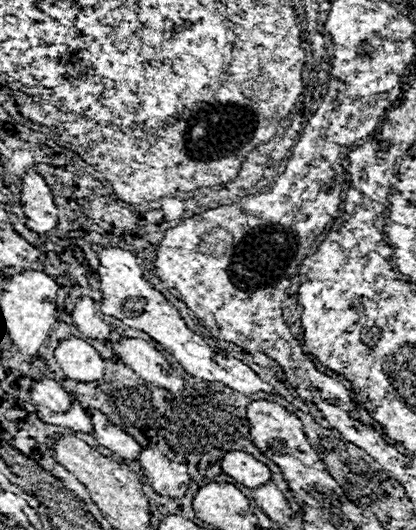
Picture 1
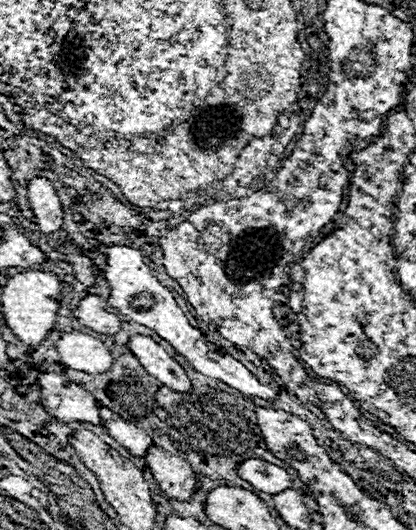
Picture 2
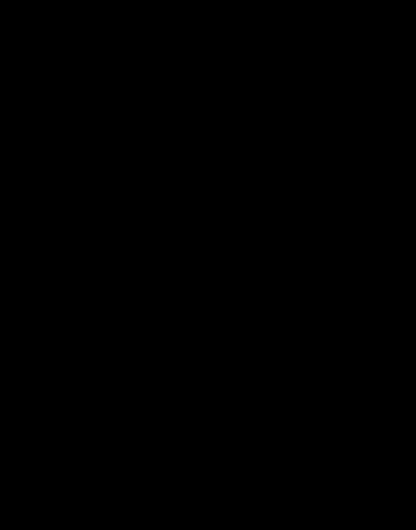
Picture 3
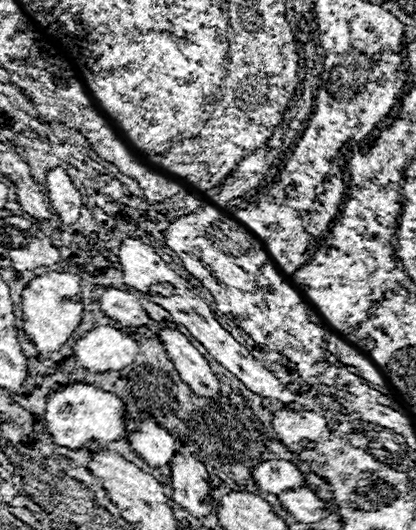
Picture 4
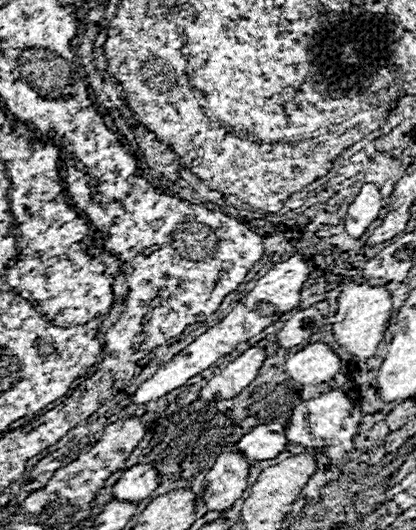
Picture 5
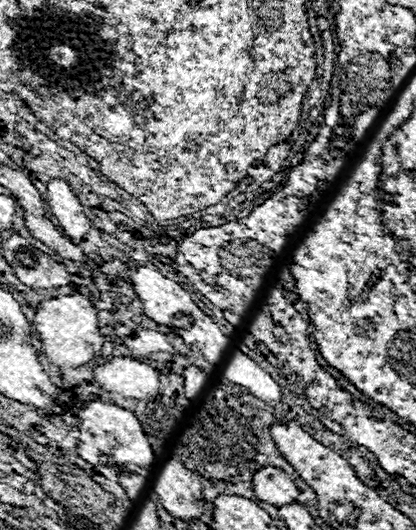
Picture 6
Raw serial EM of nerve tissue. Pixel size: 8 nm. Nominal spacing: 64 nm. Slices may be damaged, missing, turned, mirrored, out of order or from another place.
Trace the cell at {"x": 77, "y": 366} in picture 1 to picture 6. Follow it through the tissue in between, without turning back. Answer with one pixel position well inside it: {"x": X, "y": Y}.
{"x": 123, "y": 376}

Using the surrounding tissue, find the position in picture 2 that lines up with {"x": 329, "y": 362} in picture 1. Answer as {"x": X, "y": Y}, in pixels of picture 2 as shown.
{"x": 325, "y": 370}

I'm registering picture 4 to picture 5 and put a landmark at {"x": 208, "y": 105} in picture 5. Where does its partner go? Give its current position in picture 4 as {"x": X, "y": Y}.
{"x": 200, "y": 120}

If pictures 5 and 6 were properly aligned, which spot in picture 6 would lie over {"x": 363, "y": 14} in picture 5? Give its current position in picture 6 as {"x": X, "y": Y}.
{"x": 46, "y": 16}

